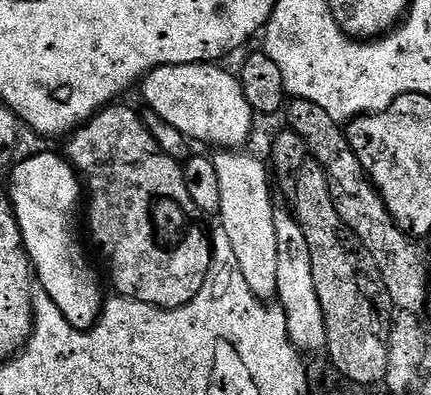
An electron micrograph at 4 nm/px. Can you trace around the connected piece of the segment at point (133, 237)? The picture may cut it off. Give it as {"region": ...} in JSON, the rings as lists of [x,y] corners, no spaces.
{"region":[[[111,104],[104,110],[98,111],[94,117],[83,122],[77,130],[69,135],[65,157],[71,166],[78,171],[85,189],[88,191],[88,206],[90,202],[90,238],[96,245],[102,249],[102,254],[106,257],[106,266],[110,269],[110,282],[115,286],[117,293],[124,298],[134,298],[137,302],[143,302],[149,306],[159,306],[162,310],[175,310],[181,306],[186,306],[197,296],[200,288],[204,288],[206,274],[210,271],[210,260],[212,257],[212,238],[206,234],[204,215],[196,204],[192,204],[192,195],[188,192],[188,184],[184,184],[184,172],[182,171],[183,163],[178,162],[172,156],[168,156],[156,144],[152,132],[144,124],[142,114],[134,111],[130,106],[118,106],[122,104]]]}

